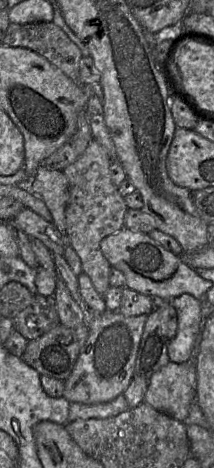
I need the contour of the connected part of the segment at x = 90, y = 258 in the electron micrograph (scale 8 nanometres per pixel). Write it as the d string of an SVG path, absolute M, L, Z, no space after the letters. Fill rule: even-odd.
M93 139L83 154L63 170L69 184L69 199L65 209L68 243L80 258L83 272L103 297L110 288L111 265L102 254L100 242L124 227L124 217L128 209L124 197L111 180L112 162L105 149Z

